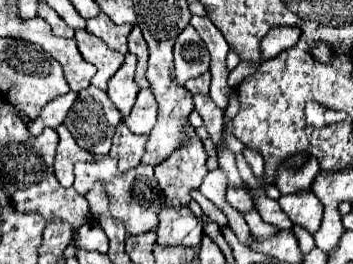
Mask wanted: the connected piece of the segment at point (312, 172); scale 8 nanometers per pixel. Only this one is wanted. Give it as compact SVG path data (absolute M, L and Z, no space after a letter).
M312 157L312 161L306 161L300 169L288 169L284 165L278 167L276 175L276 187L282 195L290 195L292 191L312 191L312 183L318 175L320 167L318 161Z

